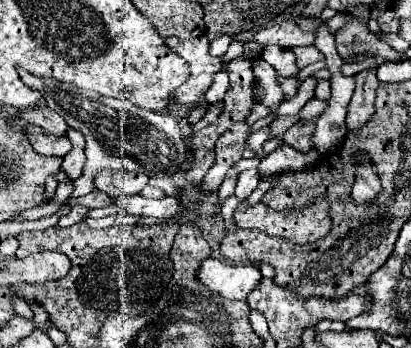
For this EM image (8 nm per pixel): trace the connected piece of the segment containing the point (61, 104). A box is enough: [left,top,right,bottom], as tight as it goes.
[18,70,188,198]

